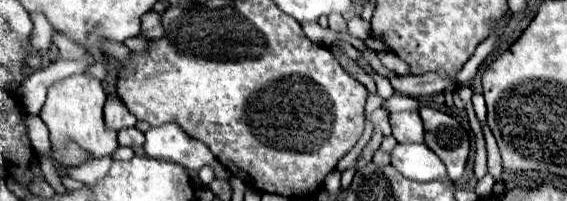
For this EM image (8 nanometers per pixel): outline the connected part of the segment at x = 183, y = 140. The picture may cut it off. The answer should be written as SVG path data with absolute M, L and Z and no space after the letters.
M178 124L150 128L146 132L144 150L150 158L174 162L186 170L198 172L202 166L212 166L216 178L220 180L230 178L230 172L216 160L216 156L212 156L210 148L204 142L184 134L184 130Z

